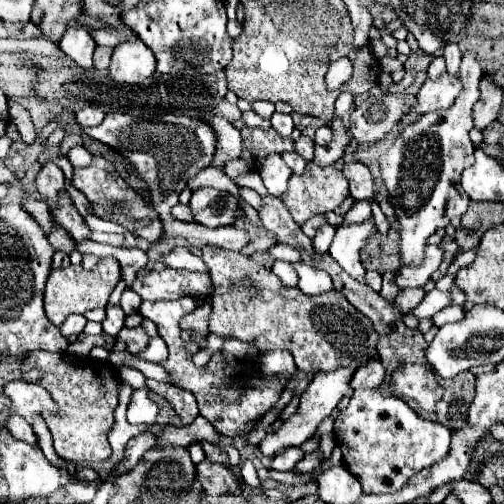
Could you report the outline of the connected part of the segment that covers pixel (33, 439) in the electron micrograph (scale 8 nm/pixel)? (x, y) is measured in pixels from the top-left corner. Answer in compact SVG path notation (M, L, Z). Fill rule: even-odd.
M11 415L11 417L7 419L5 427L11 431L11 435L13 435L15 439L27 441L27 443L31 443L31 445L35 445L35 443L37 443L37 435L33 433L33 429L31 429L31 427L27 427L25 419L19 419L17 415Z

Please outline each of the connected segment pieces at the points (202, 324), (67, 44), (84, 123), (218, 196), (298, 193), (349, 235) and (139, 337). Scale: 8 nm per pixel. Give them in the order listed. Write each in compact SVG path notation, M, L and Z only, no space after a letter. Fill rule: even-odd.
M211 301L205 305L197 308L193 313L186 315L180 322L180 327L184 330L193 330L200 333L209 333L208 321L211 314L212 306Z
M69 27L59 43L61 51L71 57L79 67L83 69L93 69L93 51L95 51L95 41L91 33L85 27Z
M91 105L77 111L77 121L79 121L81 127L95 127L95 125L99 125L103 121L103 117L105 117L105 113L101 109L97 109L97 107L91 107Z
M203 187L193 191L189 207L193 211L195 223L201 223L205 227L221 227L221 225L233 225L239 203L233 195L225 191Z
M313 163L313 173L307 171L305 175L299 175L299 177L291 175L289 189L279 199L285 203L291 217L295 219L295 223L303 225L309 217L319 215L319 213L327 213L327 211L333 211L335 207L339 207L339 203L343 203L343 199L349 195L349 189L345 185L347 183L345 183L343 173L337 171L333 165L323 169L323 167L315 167L315 163Z
M367 219L361 223L351 223L351 225L339 225L335 239L331 243L329 255L353 277L359 279L359 283L365 283L363 275L365 269L359 259L359 251L369 243L369 239L377 233L375 221Z
M123 327L123 329L119 331L117 337L119 337L121 341L125 341L125 345L127 345L127 349L129 349L131 353L139 353L139 351L143 351L143 349L147 347L147 343L149 343L149 337L145 335L143 327L135 327L135 329L127 329L127 327Z

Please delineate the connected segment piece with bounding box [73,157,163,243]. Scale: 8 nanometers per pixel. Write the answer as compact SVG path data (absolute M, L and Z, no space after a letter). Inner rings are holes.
M95 157L93 163L89 167L83 167L83 169L75 169L73 173L73 185L85 193L85 197L91 201L91 207L95 211L95 215L103 217L103 219L109 219L113 223L119 223L123 225L127 231L131 231L133 235L146 239L150 243L153 243L161 238L161 223L159 219L155 219L155 211L149 203L145 203L137 191L133 191L115 171L115 167L103 159L103 157Z

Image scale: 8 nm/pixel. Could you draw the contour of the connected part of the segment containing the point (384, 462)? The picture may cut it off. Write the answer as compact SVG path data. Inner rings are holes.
M373 389L353 393L349 407L335 419L335 437L343 449L343 463L361 481L363 493L395 493L415 473L449 453L451 431L421 419L405 401L391 395L383 397L379 389Z

